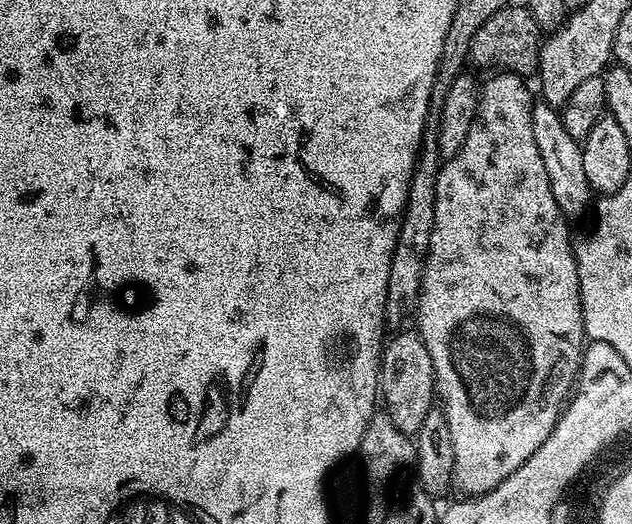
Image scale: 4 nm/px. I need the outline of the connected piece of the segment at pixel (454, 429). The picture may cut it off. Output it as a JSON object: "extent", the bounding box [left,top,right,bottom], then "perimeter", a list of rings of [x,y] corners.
{"extent":[413,72,585,496],"perimeter":[[[495,72],[490,77],[487,83],[482,83],[479,112],[475,116],[475,123],[471,125],[469,136],[465,136],[465,144],[459,149],[457,156],[446,159],[440,165],[435,178],[435,207],[431,235],[427,254],[423,259],[418,299],[413,306],[416,326],[414,329],[425,346],[425,352],[429,352],[437,402],[441,407],[443,419],[447,421],[455,461],[453,482],[456,487],[460,486],[464,490],[462,493],[467,496],[487,494],[493,488],[497,488],[497,484],[501,484],[510,474],[517,472],[517,468],[521,468],[521,464],[525,464],[525,460],[529,460],[529,456],[533,456],[533,452],[537,452],[537,448],[545,444],[549,432],[553,432],[559,415],[572,393],[585,349],[577,254],[573,246],[571,250],[571,238],[567,235],[568,219],[564,218],[557,208],[557,200],[553,200],[549,178],[545,176],[545,164],[541,164],[539,149],[533,140],[533,97],[531,98],[526,84],[523,83],[526,81],[520,75]]]}

